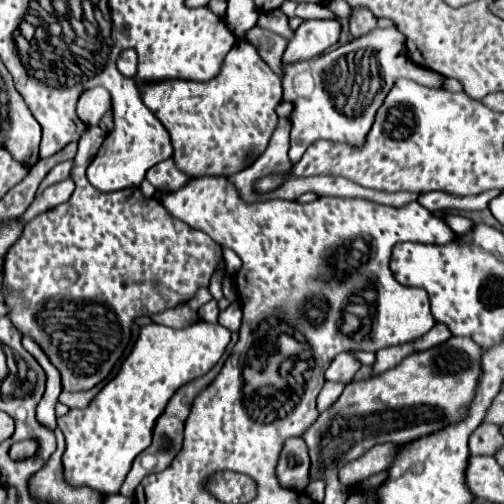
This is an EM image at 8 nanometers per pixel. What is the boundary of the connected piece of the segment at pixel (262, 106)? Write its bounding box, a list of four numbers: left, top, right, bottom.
[138,42,282,176]

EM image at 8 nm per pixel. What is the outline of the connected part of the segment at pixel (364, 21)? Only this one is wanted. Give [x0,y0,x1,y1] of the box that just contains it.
[350,8,376,38]

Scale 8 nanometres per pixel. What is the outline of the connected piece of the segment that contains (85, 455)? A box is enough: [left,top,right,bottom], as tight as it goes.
[57,322,230,494]

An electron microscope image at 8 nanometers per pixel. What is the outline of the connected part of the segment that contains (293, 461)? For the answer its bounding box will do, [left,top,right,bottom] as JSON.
[276,438,310,492]

